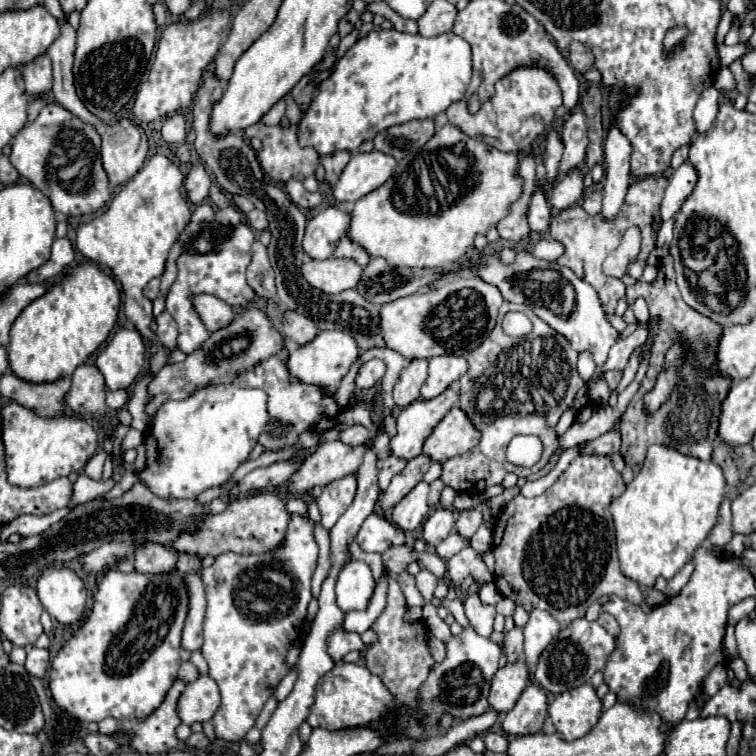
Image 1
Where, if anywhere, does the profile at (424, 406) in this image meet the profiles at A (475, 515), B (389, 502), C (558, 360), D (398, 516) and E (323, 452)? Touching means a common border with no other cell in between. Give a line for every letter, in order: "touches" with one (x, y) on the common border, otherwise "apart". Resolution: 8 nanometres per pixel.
A: apart
B: touches (414, 457)
C: touches (456, 394)
D: apart
E: apart

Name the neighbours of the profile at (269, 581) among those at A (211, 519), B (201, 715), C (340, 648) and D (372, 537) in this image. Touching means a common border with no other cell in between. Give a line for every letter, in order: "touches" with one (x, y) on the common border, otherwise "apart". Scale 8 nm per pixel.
A: touches (258, 552)
B: touches (219, 693)
C: apart
D: apart

